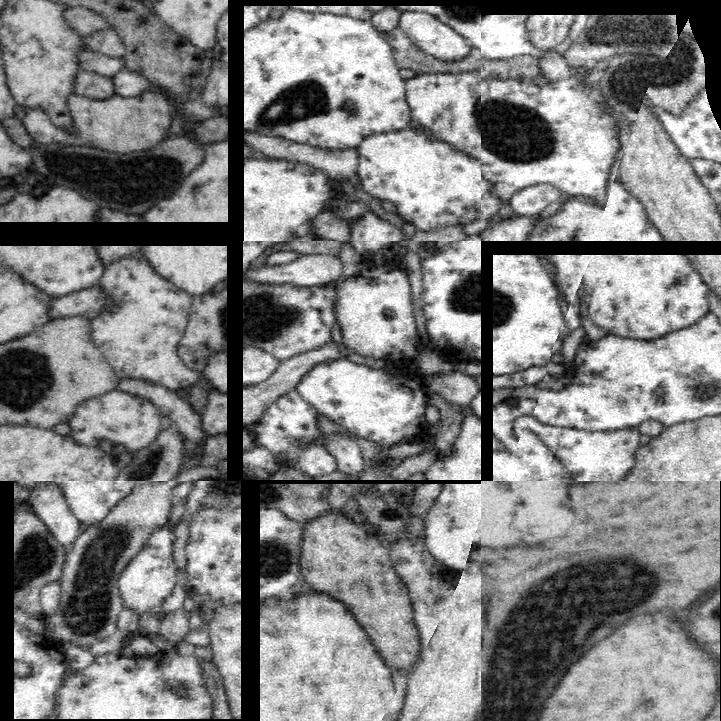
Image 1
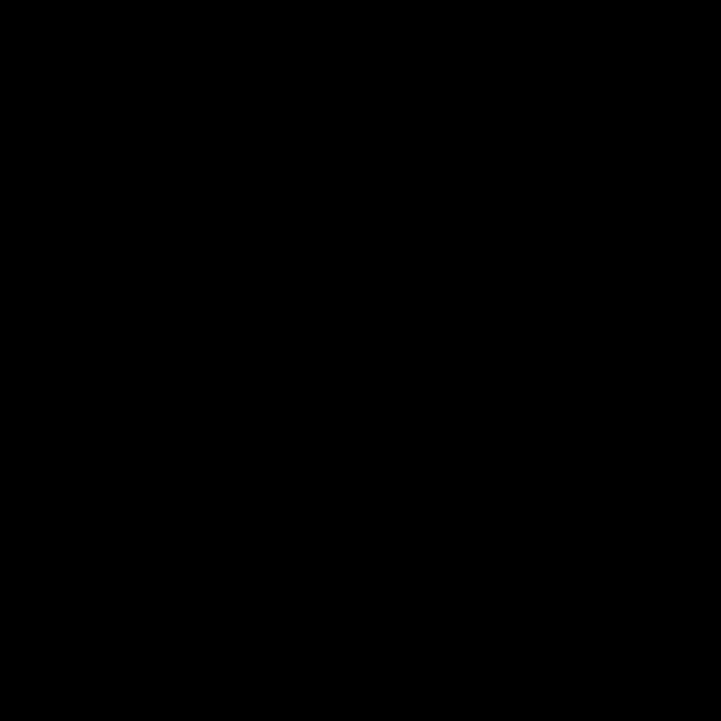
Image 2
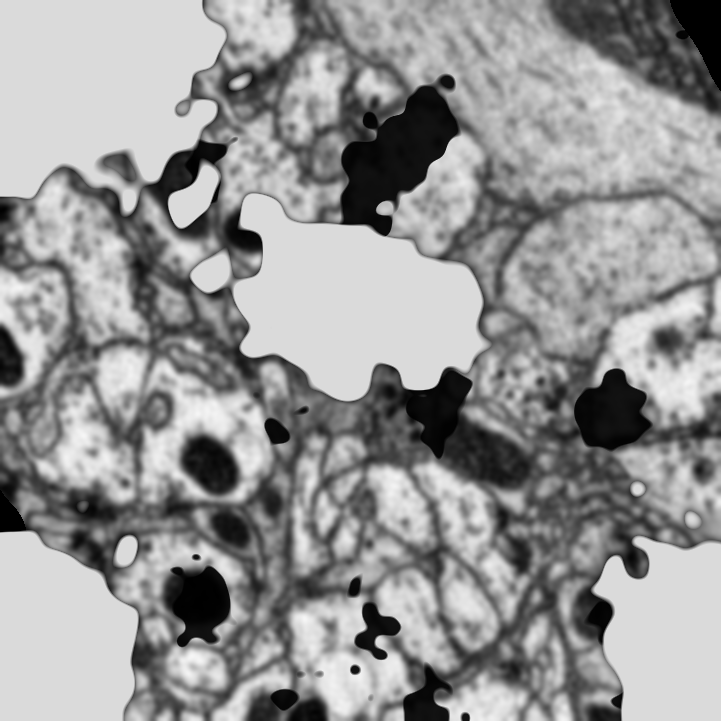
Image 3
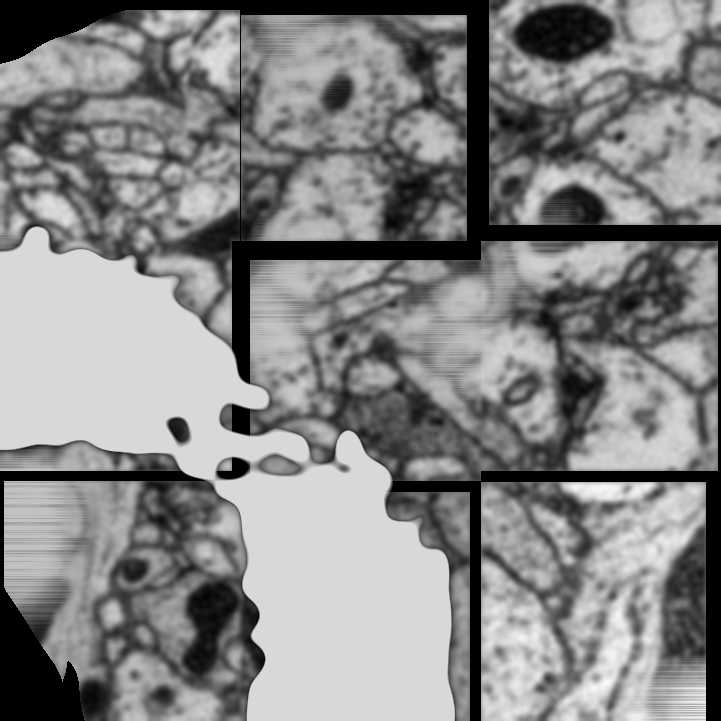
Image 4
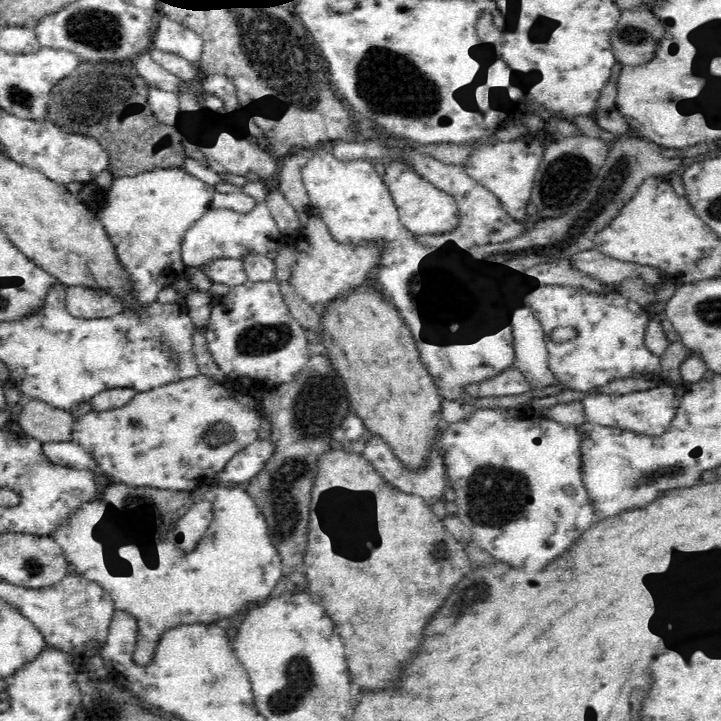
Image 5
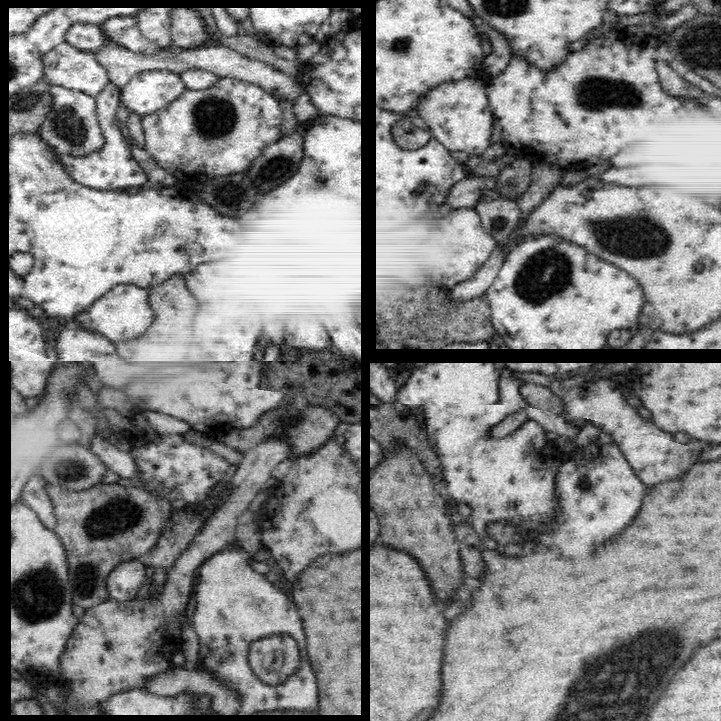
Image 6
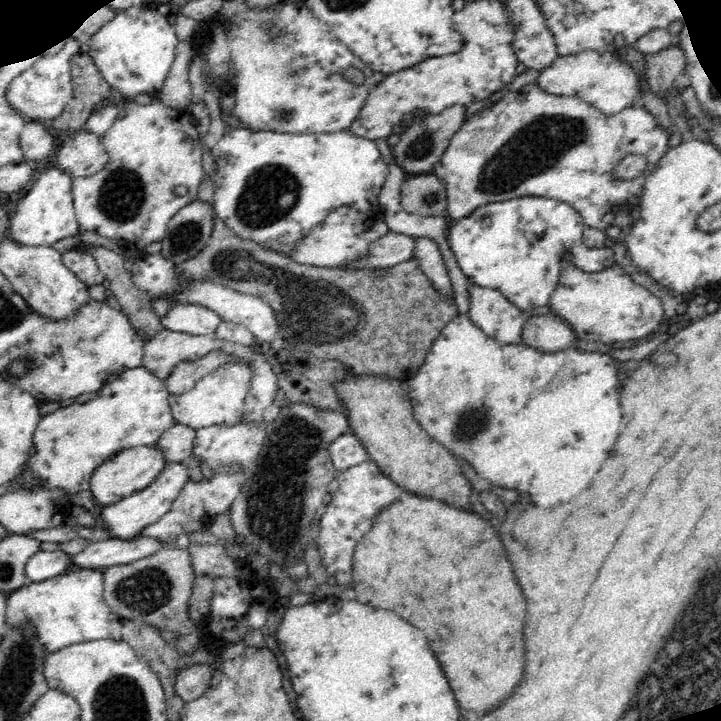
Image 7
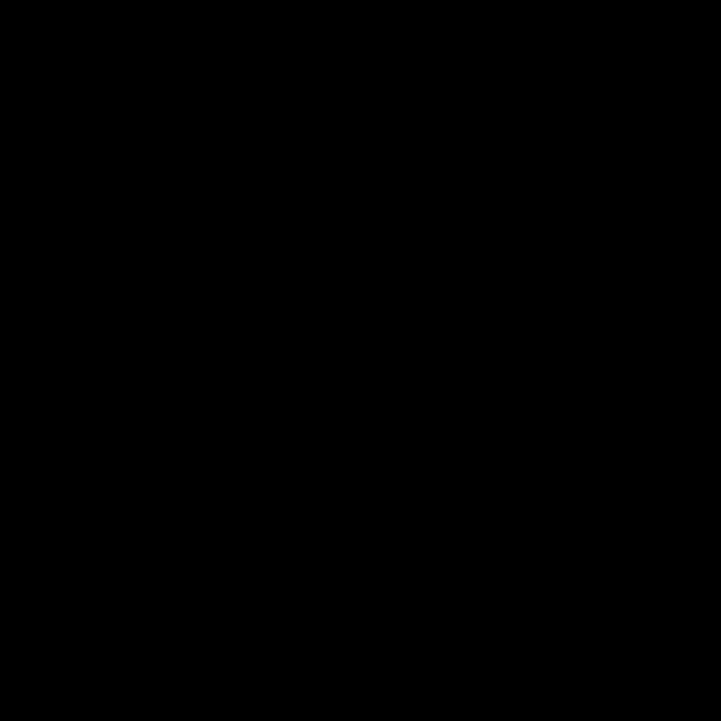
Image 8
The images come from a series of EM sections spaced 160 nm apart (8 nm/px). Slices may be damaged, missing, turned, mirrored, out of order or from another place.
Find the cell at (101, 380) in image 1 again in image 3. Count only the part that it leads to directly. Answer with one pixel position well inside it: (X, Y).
(381, 553)

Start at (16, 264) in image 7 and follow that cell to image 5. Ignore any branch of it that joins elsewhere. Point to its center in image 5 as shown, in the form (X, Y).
(146, 217)

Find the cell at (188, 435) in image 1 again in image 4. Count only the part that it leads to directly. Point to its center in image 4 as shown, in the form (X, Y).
(309, 430)

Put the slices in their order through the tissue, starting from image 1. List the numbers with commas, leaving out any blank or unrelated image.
1, 4, 6, 3, 7, 5

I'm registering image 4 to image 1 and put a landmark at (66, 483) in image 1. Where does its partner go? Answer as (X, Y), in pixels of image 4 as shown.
(225, 538)

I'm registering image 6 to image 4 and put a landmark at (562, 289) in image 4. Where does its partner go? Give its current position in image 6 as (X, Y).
(533, 337)

